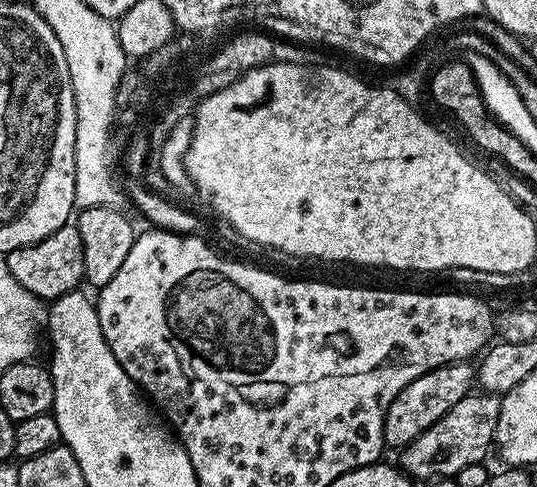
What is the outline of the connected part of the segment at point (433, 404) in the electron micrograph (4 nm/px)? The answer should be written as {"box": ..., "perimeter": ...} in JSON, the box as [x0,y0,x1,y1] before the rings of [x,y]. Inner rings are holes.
{"box":[384,361,476,448],"perimeter":[[[460,361],[446,363],[443,367],[433,369],[421,377],[409,381],[409,385],[405,385],[405,389],[401,389],[401,393],[397,393],[397,397],[393,397],[393,401],[385,413],[384,444],[388,448],[407,447],[417,437],[421,437],[421,433],[428,431],[434,423],[441,421],[441,417],[445,417],[445,413],[449,413],[449,409],[453,409],[453,405],[457,405],[457,401],[461,401],[461,397],[468,395],[476,379],[476,368],[470,362]]]}

